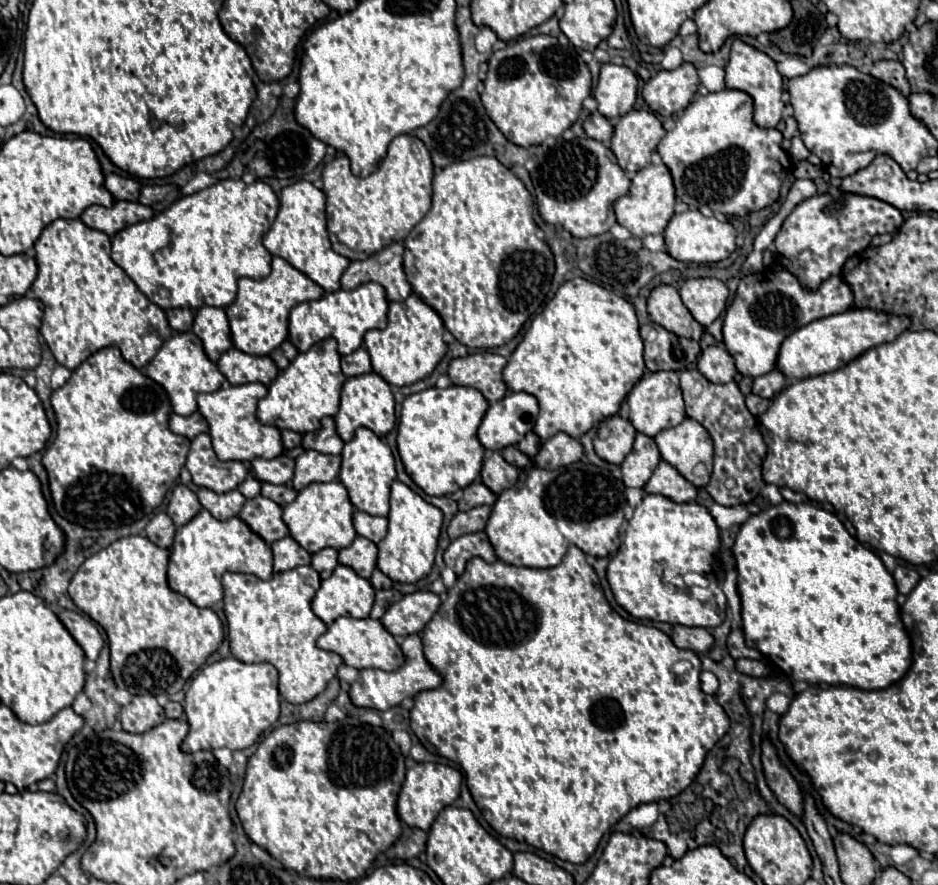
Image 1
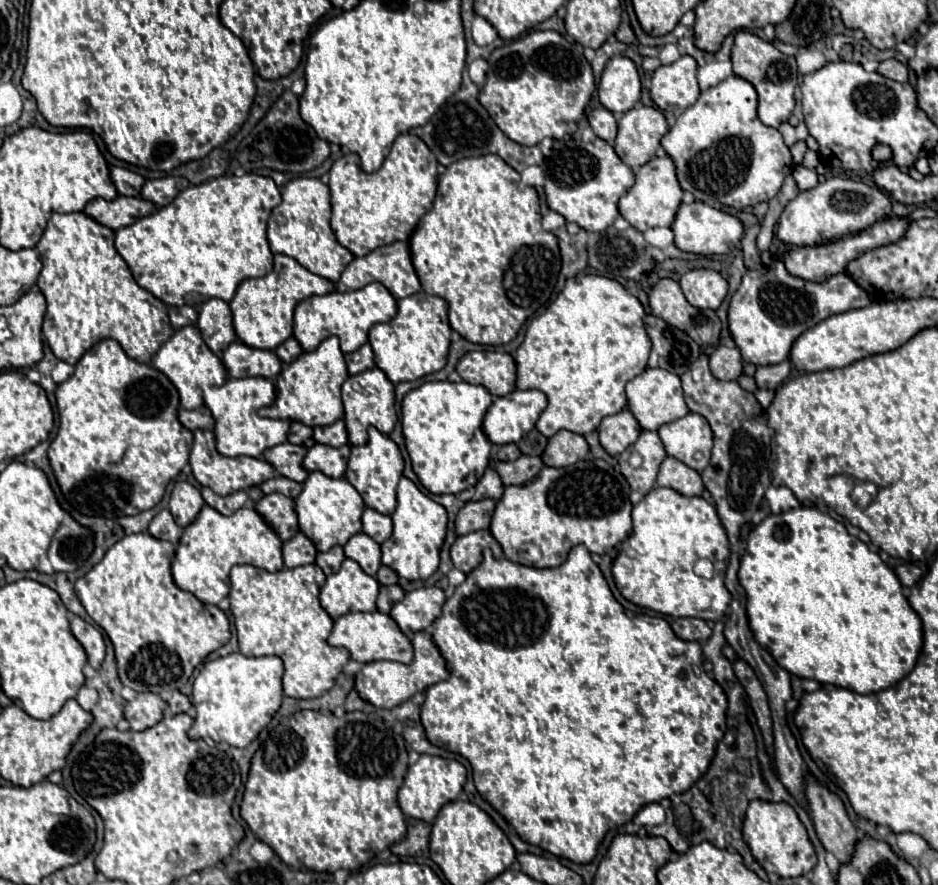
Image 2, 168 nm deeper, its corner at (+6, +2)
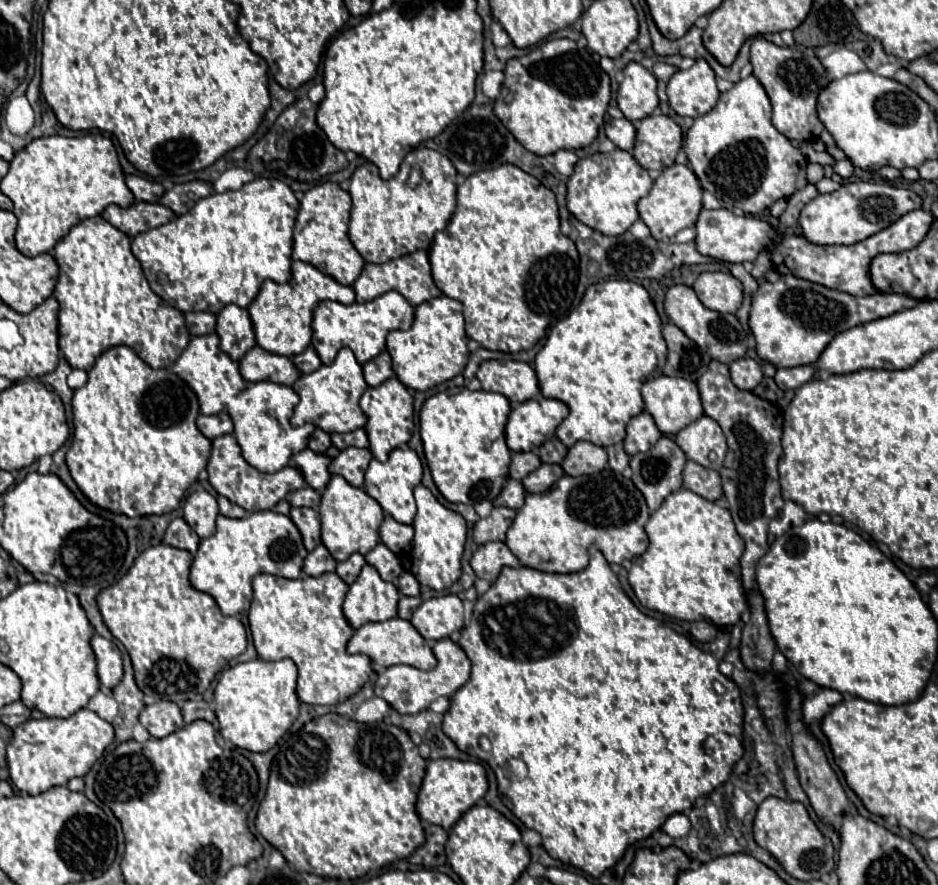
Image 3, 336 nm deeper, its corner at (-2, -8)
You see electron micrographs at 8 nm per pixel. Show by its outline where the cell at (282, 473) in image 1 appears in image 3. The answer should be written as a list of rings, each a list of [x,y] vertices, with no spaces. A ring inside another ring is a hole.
[[[305,448],[291,458],[291,464],[301,468],[305,482],[311,488],[315,488],[317,492],[323,492],[327,488],[331,480],[331,472],[329,472],[331,458],[327,454],[319,454],[319,452],[313,452],[311,448]]]

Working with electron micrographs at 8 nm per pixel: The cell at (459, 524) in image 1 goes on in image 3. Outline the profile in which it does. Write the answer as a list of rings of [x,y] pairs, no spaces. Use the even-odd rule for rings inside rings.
[[[505,506],[493,508],[493,512],[487,518],[481,518],[475,524],[473,540],[477,544],[485,544],[485,542],[491,542],[491,540],[505,540],[505,532],[513,524],[515,514],[517,514],[515,510],[505,508]]]

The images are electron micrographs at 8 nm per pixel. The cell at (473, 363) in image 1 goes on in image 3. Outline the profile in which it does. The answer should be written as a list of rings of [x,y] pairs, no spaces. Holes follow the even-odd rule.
[[[487,360],[479,366],[477,378],[481,380],[483,390],[507,396],[513,406],[535,398],[535,394],[539,392],[537,374],[527,362]]]

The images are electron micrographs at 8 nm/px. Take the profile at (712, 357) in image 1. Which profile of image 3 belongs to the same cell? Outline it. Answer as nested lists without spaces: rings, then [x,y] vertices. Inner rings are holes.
[[[753,358],[735,360],[729,370],[733,384],[741,390],[753,390],[763,380],[763,364]]]

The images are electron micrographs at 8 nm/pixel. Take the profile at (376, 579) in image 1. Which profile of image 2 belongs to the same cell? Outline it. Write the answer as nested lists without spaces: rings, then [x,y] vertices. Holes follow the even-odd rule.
[[[381,566],[379,572],[377,572],[377,582],[383,584],[383,586],[389,586],[389,584],[397,584],[397,574],[393,570],[389,570],[387,566]]]

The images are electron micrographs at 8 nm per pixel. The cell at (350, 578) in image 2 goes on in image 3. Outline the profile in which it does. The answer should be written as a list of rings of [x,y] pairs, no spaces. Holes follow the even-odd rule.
[[[365,566],[359,578],[349,586],[343,612],[353,628],[369,622],[385,622],[397,616],[399,590],[395,584],[381,580],[373,566]]]

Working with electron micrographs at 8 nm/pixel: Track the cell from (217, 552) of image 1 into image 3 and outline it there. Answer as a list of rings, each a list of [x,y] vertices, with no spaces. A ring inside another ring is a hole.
[[[253,512],[247,518],[217,516],[217,530],[213,536],[201,540],[191,566],[191,584],[211,594],[225,616],[235,616],[249,608],[253,600],[251,580],[257,574],[273,574],[283,578],[299,578],[307,550],[301,534],[289,516],[279,512]]]

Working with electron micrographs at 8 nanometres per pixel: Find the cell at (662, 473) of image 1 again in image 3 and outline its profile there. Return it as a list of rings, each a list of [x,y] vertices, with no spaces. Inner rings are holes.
[[[689,460],[683,470],[683,482],[685,482],[685,488],[693,490],[695,494],[707,500],[719,500],[723,496],[719,472],[705,468],[693,460]]]

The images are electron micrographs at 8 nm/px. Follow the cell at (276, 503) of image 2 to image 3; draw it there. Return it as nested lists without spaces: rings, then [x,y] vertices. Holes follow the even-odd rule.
[[[291,508],[291,520],[299,528],[303,536],[305,548],[311,552],[321,544],[321,518],[319,512],[313,508]]]

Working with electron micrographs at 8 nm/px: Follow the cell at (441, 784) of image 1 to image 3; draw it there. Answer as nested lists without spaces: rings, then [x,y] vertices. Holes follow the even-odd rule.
[[[437,758],[427,762],[427,772],[417,796],[417,812],[423,820],[443,826],[445,830],[451,830],[453,824],[467,812],[471,806],[475,806],[487,792],[487,770],[479,762],[471,760],[453,760],[453,758]]]

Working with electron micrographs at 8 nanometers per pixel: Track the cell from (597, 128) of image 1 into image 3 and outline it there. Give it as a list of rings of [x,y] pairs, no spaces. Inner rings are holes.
[[[627,118],[621,120],[607,120],[605,122],[605,134],[609,140],[613,140],[617,144],[617,148],[621,150],[631,150],[635,144],[635,126],[633,122],[629,122]]]

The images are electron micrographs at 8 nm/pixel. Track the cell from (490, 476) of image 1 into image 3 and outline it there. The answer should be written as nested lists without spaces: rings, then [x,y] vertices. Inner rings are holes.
[[[541,464],[541,468],[537,468],[537,472],[531,472],[523,480],[523,486],[527,492],[547,492],[563,474],[565,472],[559,464]]]

